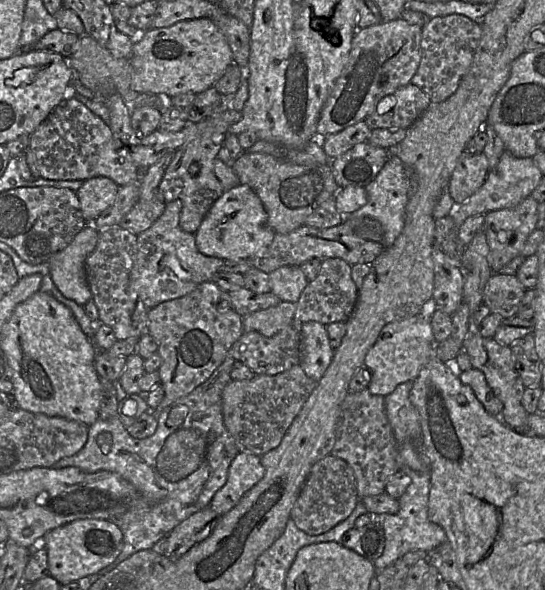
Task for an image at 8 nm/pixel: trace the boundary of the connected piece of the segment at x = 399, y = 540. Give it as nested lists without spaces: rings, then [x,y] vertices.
[[[403,467],[399,472],[403,472],[410,478],[406,491],[398,499],[399,511],[396,514],[375,515],[375,522],[382,525],[385,534],[384,551],[373,562],[377,573],[402,558],[409,551],[422,550],[432,554],[446,541],[444,529],[428,518],[430,472],[419,472],[410,467]]]

